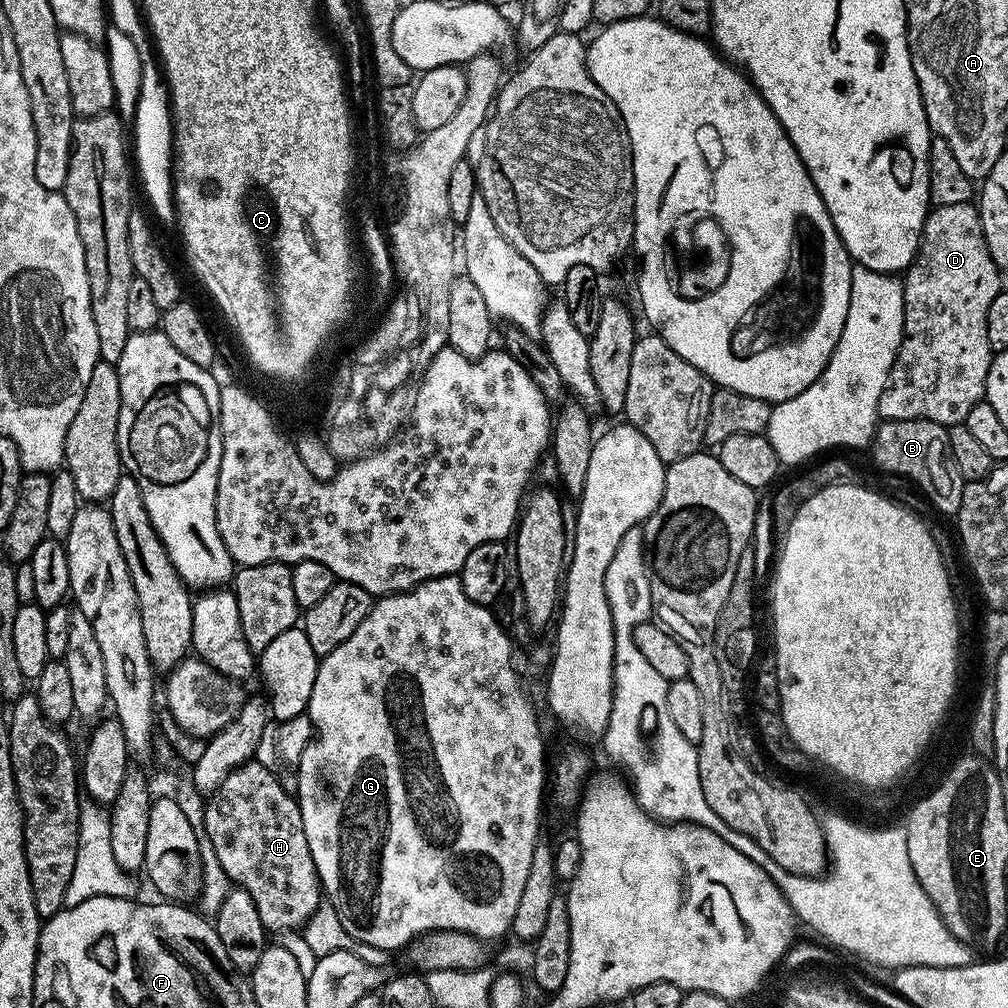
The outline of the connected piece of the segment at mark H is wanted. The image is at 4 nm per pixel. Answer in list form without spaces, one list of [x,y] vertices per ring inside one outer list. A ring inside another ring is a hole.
[[[249,762],[243,764],[241,768],[235,768],[207,797],[208,805],[204,808],[204,828],[202,824],[203,835],[210,838],[210,846],[214,846],[214,854],[218,854],[218,862],[222,862],[222,870],[226,870],[229,881],[231,881],[235,887],[244,888],[246,894],[250,894],[250,898],[254,898],[254,906],[258,906],[258,918],[262,918],[265,928],[272,934],[303,929],[311,916],[315,914],[316,908],[322,903],[320,879],[316,873],[314,858],[310,854],[310,846],[306,842],[306,830],[302,826],[302,814],[300,813],[299,803],[289,789],[287,792],[287,790],[280,785],[280,780],[275,776],[276,774],[273,769],[255,762]]]

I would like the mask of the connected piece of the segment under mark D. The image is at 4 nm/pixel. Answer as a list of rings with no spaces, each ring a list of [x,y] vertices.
[[[969,202],[960,205],[942,205],[933,207],[924,219],[924,231],[920,233],[920,249],[912,259],[912,264],[903,273],[904,282],[904,337],[900,343],[900,349],[896,355],[894,366],[886,378],[886,386],[882,390],[882,398],[878,398],[878,417],[881,421],[885,420],[929,420],[935,424],[951,426],[962,424],[966,414],[974,410],[976,404],[984,400],[984,387],[986,386],[986,374],[990,370],[990,362],[993,358],[990,342],[986,342],[986,310],[990,302],[1002,291],[1000,284],[1001,269],[996,267],[994,258],[990,258],[990,250],[984,241],[982,234],[982,222],[975,203]]]

